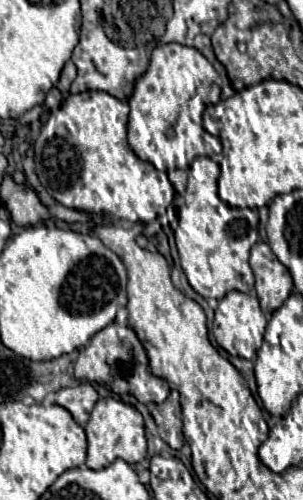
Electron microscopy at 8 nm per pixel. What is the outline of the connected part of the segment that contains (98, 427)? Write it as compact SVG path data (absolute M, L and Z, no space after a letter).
M102 398L96 402L94 410L90 412L90 420L84 426L88 438L88 456L86 466L92 470L100 470L114 460L122 458L128 464L136 464L146 456L146 436L144 436L144 422L136 408L124 404L122 400Z

